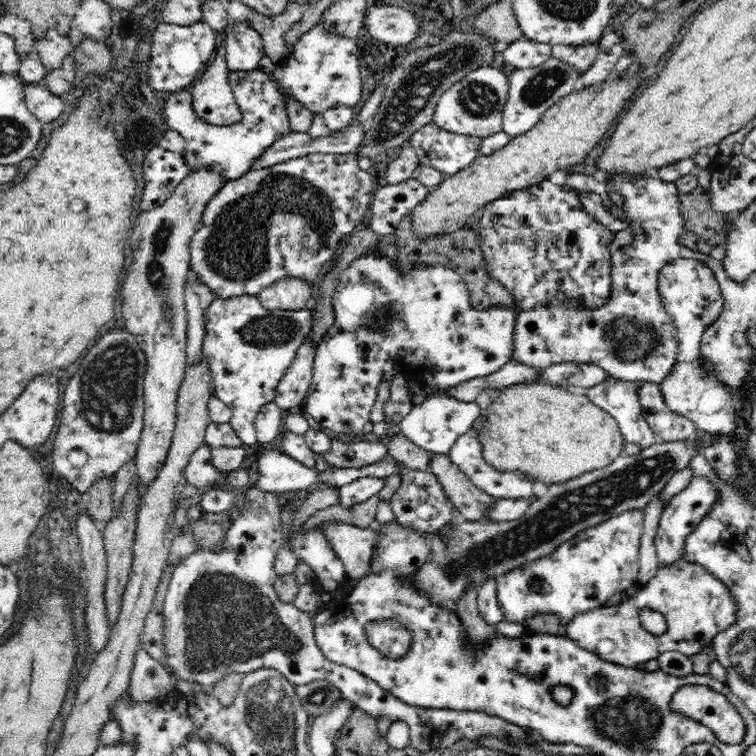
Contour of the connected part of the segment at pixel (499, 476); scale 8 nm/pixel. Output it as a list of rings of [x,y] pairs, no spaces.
[[[472,432],[461,434],[454,441],[448,455],[450,455],[450,461],[454,465],[458,465],[458,469],[466,473],[480,490],[496,499],[528,500],[528,498],[534,496],[535,482],[530,476],[526,476],[522,472],[502,472],[484,461],[484,457],[482,457],[482,445],[478,440],[478,436]]]

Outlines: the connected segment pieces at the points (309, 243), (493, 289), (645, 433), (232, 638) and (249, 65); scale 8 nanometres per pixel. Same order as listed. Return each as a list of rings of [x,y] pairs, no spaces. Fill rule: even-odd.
[[[312,153],[299,156],[286,162],[261,169],[250,169],[240,178],[226,181],[222,188],[205,204],[203,210],[202,224],[199,232],[194,234],[191,241],[191,262],[189,270],[195,272],[199,282],[220,299],[232,299],[243,295],[258,296],[264,289],[271,287],[280,279],[296,278],[303,282],[317,283],[327,266],[335,255],[338,255],[342,246],[340,242],[345,235],[354,233],[356,225],[366,219],[364,213],[368,210],[374,192],[374,179],[369,171],[364,171],[358,166],[358,159],[354,153]]]
[[[404,214],[395,234],[395,246],[398,249],[396,264],[400,265],[401,269],[407,269],[409,265],[426,268],[426,266],[432,266],[432,264],[442,264],[445,268],[454,270],[463,278],[469,291],[472,307],[475,309],[488,311],[488,308],[512,308],[515,305],[512,295],[502,285],[497,284],[487,274],[488,271],[484,269],[484,253],[480,250],[480,233],[476,233],[473,220],[466,223],[457,232],[418,239],[412,231],[411,216]]]
[[[609,377],[604,382],[588,390],[588,398],[600,408],[608,408],[608,413],[618,421],[618,428],[625,442],[634,442],[640,448],[648,448],[658,442],[643,417],[636,390],[642,381],[625,381]]]
[[[254,482],[254,484],[252,484],[252,486],[248,486],[248,487],[247,487],[247,488],[246,488],[246,489],[244,489],[244,498],[242,498],[242,499],[243,499],[243,501],[244,501],[244,504],[243,504],[243,506],[242,506],[242,508],[241,508],[241,511],[240,511],[240,512],[242,512],[242,514],[237,514],[237,517],[234,517],[234,519],[233,519],[233,522],[232,522],[232,524],[231,524],[231,525],[230,525],[230,526],[229,526],[229,527],[227,527],[227,528],[226,528],[226,532],[225,532],[225,537],[224,537],[224,538],[223,538],[223,541],[222,541],[222,542],[221,542],[221,543],[220,543],[220,544],[219,544],[219,548],[208,548],[208,549],[207,549],[207,548],[201,548],[201,549],[198,549],[198,550],[197,550],[197,551],[196,551],[196,552],[194,552],[194,553],[191,553],[191,554],[189,554],[189,555],[188,555],[188,556],[187,556],[187,557],[184,557],[184,558],[182,558],[182,559],[181,559],[181,561],[180,561],[180,562],[179,562],[179,563],[178,563],[178,564],[177,564],[177,565],[176,565],[176,566],[175,566],[175,569],[174,569],[174,570],[173,570],[173,573],[172,573],[172,574],[171,574],[171,577],[170,577],[170,580],[169,580],[169,583],[168,583],[168,588],[167,588],[167,591],[166,591],[166,592],[165,592],[165,597],[164,597],[164,600],[163,600],[163,604],[162,604],[162,606],[161,606],[161,612],[160,612],[160,615],[161,615],[161,616],[163,616],[163,646],[164,646],[164,651],[165,651],[165,660],[164,660],[164,668],[165,668],[165,664],[167,664],[167,666],[168,666],[168,670],[166,670],[166,671],[168,671],[168,673],[169,673],[169,668],[171,668],[171,670],[172,670],[172,671],[173,671],[173,674],[175,674],[175,676],[176,676],[176,678],[173,678],[173,676],[171,676],[171,674],[170,674],[170,677],[172,677],[172,679],[174,679],[174,686],[175,686],[175,680],[176,680],[176,679],[177,679],[177,678],[181,678],[181,679],[182,679],[182,680],[184,680],[184,682],[195,682],[195,684],[202,684],[202,685],[203,685],[203,686],[204,686],[204,687],[205,687],[205,688],[206,688],[206,689],[210,689],[210,688],[211,688],[211,687],[212,687],[212,686],[216,686],[216,684],[218,684],[218,682],[220,682],[220,680],[222,680],[222,678],[224,678],[224,676],[226,676],[226,674],[232,674],[232,672],[240,672],[240,674],[248,674],[248,672],[255,672],[255,671],[260,671],[260,668],[271,668],[271,670],[276,670],[276,671],[277,671],[277,672],[279,672],[279,674],[280,674],[280,675],[284,675],[284,676],[285,676],[285,679],[286,679],[286,680],[287,680],[287,681],[288,681],[288,682],[290,682],[290,683],[292,683],[292,684],[293,684],[293,685],[294,685],[294,686],[295,686],[295,685],[301,685],[301,684],[308,684],[308,683],[309,683],[309,682],[312,682],[312,681],[315,681],[315,680],[327,680],[327,681],[328,681],[328,682],[331,682],[331,683],[332,683],[332,684],[334,684],[334,686],[336,686],[336,688],[338,688],[338,690],[339,690],[339,692],[340,692],[340,693],[342,693],[342,696],[344,696],[344,698],[347,698],[347,701],[350,701],[350,702],[351,702],[351,703],[352,703],[352,704],[353,704],[353,705],[354,705],[354,706],[356,706],[356,707],[357,707],[357,708],[358,708],[358,709],[360,709],[360,711],[363,711],[363,712],[364,712],[364,713],[366,713],[366,715],[368,715],[368,717],[372,717],[372,720],[376,720],[376,719],[378,719],[378,718],[380,718],[380,717],[382,717],[382,716],[388,716],[388,718],[390,718],[390,720],[391,720],[391,721],[392,721],[392,723],[396,723],[396,722],[397,722],[397,721],[400,721],[400,722],[402,722],[402,723],[404,723],[404,724],[406,724],[406,725],[407,725],[407,726],[408,726],[408,728],[410,728],[410,743],[409,743],[409,744],[410,744],[410,747],[412,747],[412,748],[414,748],[414,749],[416,749],[416,751],[420,751],[420,753],[422,753],[422,754],[424,754],[424,753],[426,753],[426,752],[427,752],[427,751],[432,751],[432,750],[436,750],[436,749],[440,749],[440,748],[449,748],[449,747],[452,747],[452,746],[453,746],[453,745],[454,745],[454,744],[455,744],[455,743],[456,743],[456,742],[457,742],[457,741],[458,741],[458,740],[462,740],[462,739],[464,739],[464,738],[466,738],[466,739],[467,739],[467,740],[469,740],[469,741],[477,741],[477,740],[500,740],[500,744],[507,744],[507,745],[522,745],[522,746],[528,746],[528,744],[532,744],[532,741],[528,741],[528,738],[529,738],[529,735],[532,735],[532,734],[533,734],[533,732],[531,732],[531,730],[530,730],[530,729],[526,729],[526,728],[525,728],[525,727],[520,727],[520,726],[517,726],[517,725],[516,725],[516,724],[511,724],[511,722],[508,722],[508,721],[506,721],[506,720],[504,720],[504,719],[503,719],[503,718],[500,718],[500,717],[498,717],[498,716],[491,716],[491,715],[490,715],[490,714],[487,714],[487,713],[486,713],[486,712],[467,712],[467,710],[452,710],[452,709],[446,709],[446,708],[444,708],[444,709],[434,709],[434,708],[419,708],[419,707],[414,707],[414,706],[411,706],[411,705],[408,705],[408,704],[404,704],[404,703],[402,703],[402,701],[400,701],[400,700],[399,700],[399,699],[396,699],[396,698],[395,698],[395,696],[392,696],[392,695],[390,695],[390,694],[388,694],[388,692],[387,692],[387,691],[385,691],[385,690],[384,690],[384,689],[383,689],[383,688],[382,688],[382,687],[381,687],[381,686],[380,686],[380,685],[379,685],[379,684],[378,684],[378,683],[376,683],[376,681],[375,681],[375,680],[372,680],[372,679],[371,679],[371,678],[368,678],[368,676],[364,676],[364,673],[360,673],[360,672],[358,672],[358,671],[357,671],[357,670],[356,670],[356,669],[352,669],[352,668],[348,668],[348,667],[347,667],[347,666],[344,666],[344,665],[341,665],[341,664],[336,664],[336,663],[334,663],[334,662],[332,662],[332,661],[331,661],[331,660],[328,660],[328,659],[327,659],[327,657],[325,657],[325,656],[324,656],[324,653],[323,653],[323,652],[322,652],[322,650],[320,650],[320,647],[319,647],[319,645],[318,645],[318,644],[316,644],[316,639],[315,639],[315,632],[314,632],[314,623],[313,623],[313,616],[312,616],[312,615],[311,615],[311,614],[310,614],[310,613],[308,613],[308,612],[303,612],[303,611],[300,611],[300,610],[299,610],[299,609],[297,609],[297,608],[296,608],[296,606],[294,606],[294,605],[293,605],[293,603],[292,603],[292,602],[288,602],[288,604],[286,604],[286,603],[285,603],[285,602],[282,602],[282,601],[281,601],[281,600],[280,600],[280,599],[279,599],[279,597],[278,597],[278,596],[276,596],[276,593],[275,593],[275,592],[274,592],[274,587],[273,587],[273,586],[274,586],[274,584],[275,584],[275,582],[276,582],[276,576],[275,576],[275,572],[274,572],[274,561],[275,561],[275,558],[276,558],[276,555],[277,555],[277,554],[278,554],[278,551],[277,551],[277,546],[278,546],[278,545],[279,545],[279,522],[277,522],[277,518],[278,518],[278,517],[279,517],[279,516],[277,516],[277,514],[278,514],[278,512],[280,512],[280,508],[282,508],[282,504],[284,504],[284,501],[283,501],[283,498],[282,498],[282,500],[277,500],[277,497],[276,497],[276,496],[278,496],[278,494],[277,494],[277,492],[268,492],[268,491],[264,491],[264,490],[262,490],[262,489],[261,489],[261,488],[258,488],[258,487],[257,487],[257,484],[255,484],[255,482]]]
[[[248,21],[232,22],[225,31],[224,46],[227,67],[231,71],[258,69],[260,60],[264,58],[263,38],[258,29],[252,29]]]

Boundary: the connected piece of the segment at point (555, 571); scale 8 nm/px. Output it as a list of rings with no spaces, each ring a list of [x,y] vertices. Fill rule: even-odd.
[[[635,509],[612,517],[611,520],[588,528],[560,544],[556,551],[548,556],[542,556],[532,563],[515,568],[498,576],[496,594],[497,603],[503,615],[503,620],[523,624],[532,618],[536,612],[554,614],[560,619],[560,624],[567,625],[578,614],[598,607],[604,607],[606,601],[616,592],[625,592],[626,589],[637,584],[637,572],[639,571],[639,546],[643,529],[643,510]]]

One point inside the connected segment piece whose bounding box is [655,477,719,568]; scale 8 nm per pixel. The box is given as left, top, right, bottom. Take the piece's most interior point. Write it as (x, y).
(686, 510)

